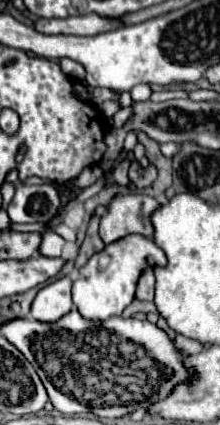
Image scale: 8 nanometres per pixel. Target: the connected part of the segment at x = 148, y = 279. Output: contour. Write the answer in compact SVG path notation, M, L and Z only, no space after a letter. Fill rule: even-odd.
M146 267L140 275L136 297L142 299L142 301L152 301L154 299L154 273L152 273L150 267Z

